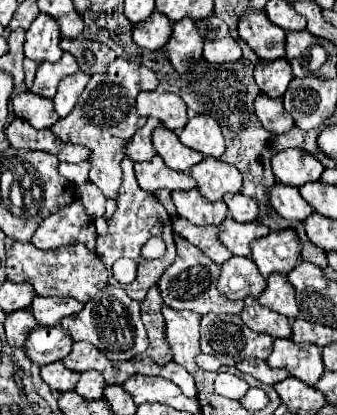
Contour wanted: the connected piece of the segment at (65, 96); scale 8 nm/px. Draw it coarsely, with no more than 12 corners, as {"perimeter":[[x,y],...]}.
{"perimeter":[[76,71],[60,81],[54,95],[60,117],[72,111],[88,79]]}

